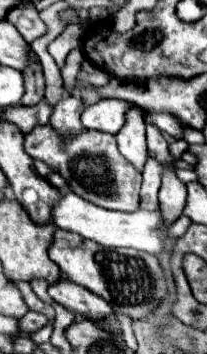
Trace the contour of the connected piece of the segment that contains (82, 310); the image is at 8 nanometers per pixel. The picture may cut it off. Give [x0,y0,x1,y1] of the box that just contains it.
[49,277,113,321]

